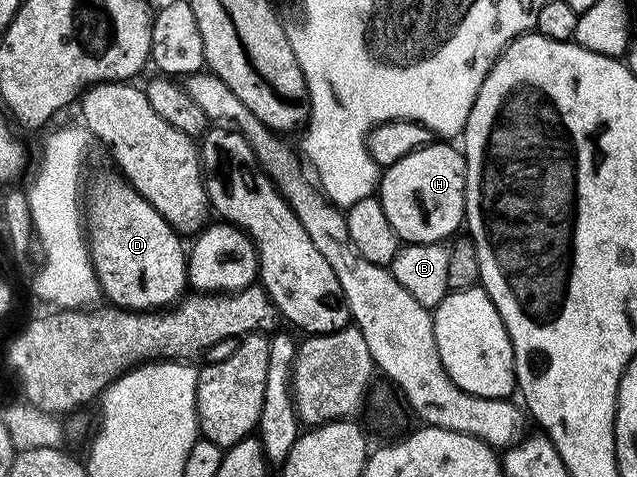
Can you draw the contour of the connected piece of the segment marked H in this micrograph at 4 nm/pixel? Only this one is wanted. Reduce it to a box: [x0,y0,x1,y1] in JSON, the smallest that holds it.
[376,141,466,244]

